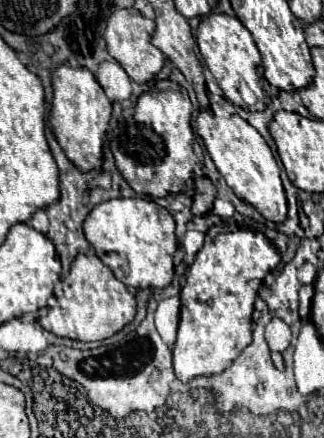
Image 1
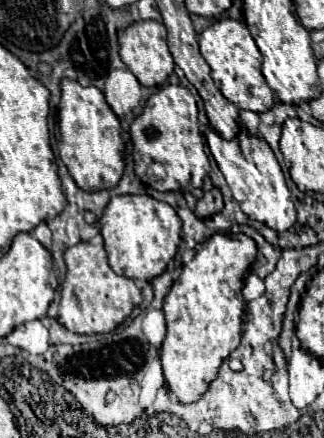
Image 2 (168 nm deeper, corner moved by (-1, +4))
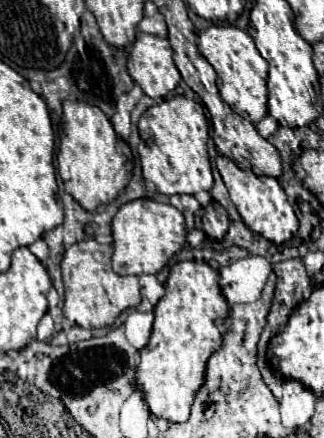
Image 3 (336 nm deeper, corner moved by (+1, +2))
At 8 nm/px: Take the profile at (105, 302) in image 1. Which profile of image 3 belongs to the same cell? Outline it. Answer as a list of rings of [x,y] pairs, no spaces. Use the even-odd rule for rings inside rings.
[[[93,238],[75,242],[65,250],[61,260],[61,274],[65,284],[63,314],[71,324],[77,324],[83,328],[111,326],[123,310],[139,306],[141,302],[139,278],[115,274],[111,268],[111,254],[113,254],[111,244],[99,244]]]

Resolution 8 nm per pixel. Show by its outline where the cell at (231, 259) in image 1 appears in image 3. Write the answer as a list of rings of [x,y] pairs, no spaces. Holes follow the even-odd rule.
[[[179,262],[171,268],[171,274],[165,282],[165,296],[157,302],[153,320],[153,332],[147,346],[139,352],[139,364],[135,366],[135,390],[143,396],[147,410],[155,418],[165,418],[169,422],[185,422],[189,418],[189,410],[193,404],[195,392],[203,384],[205,364],[209,356],[221,348],[221,336],[225,330],[225,318],[229,314],[229,306],[217,288],[217,270],[207,262]]]

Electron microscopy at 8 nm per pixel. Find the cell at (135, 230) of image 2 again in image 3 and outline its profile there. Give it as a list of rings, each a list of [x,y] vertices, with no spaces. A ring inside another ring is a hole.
[[[149,198],[127,202],[113,218],[113,256],[111,264],[117,274],[157,274],[173,254],[187,246],[185,216],[171,204],[159,204]]]

